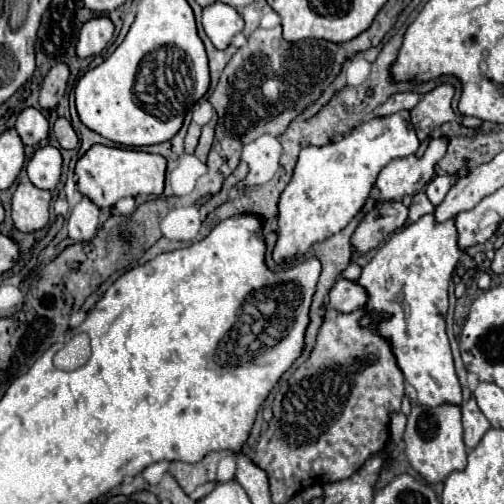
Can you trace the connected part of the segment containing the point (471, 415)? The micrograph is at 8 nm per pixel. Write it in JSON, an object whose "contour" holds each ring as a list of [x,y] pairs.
{"contour":[[[469,399],[469,403],[463,405],[463,429],[465,429],[463,441],[465,441],[467,449],[473,449],[481,441],[481,437],[491,429],[491,423],[479,411],[479,407],[473,399]]]}

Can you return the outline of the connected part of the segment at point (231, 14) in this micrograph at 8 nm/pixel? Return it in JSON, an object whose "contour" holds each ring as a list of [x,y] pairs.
{"contour":[[[223,1],[207,5],[203,9],[201,23],[207,37],[217,49],[225,49],[231,43],[231,37],[243,29],[243,17],[237,13],[235,7],[225,5]]]}

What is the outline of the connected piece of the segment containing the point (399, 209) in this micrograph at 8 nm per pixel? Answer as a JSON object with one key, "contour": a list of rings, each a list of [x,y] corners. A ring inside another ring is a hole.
{"contour":[[[379,203],[365,213],[359,227],[353,233],[353,247],[357,253],[365,253],[381,245],[395,229],[407,223],[409,209],[403,203]]]}

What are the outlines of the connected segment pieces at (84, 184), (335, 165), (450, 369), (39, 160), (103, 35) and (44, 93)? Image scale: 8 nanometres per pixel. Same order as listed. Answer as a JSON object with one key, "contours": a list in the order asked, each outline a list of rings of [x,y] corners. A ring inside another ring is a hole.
{"contours":[[[[93,145],[75,165],[77,187],[89,197],[97,207],[113,207],[121,197],[137,195],[161,195],[165,183],[165,165],[167,161],[161,155],[151,155],[127,147],[105,147]]],[[[399,111],[383,119],[369,119],[339,143],[305,147],[299,153],[295,173],[277,203],[277,241],[271,253],[277,265],[301,259],[315,241],[339,233],[367,201],[379,171],[397,157],[417,153],[419,139],[405,115],[407,111]]],[[[423,215],[419,221],[395,231],[357,279],[357,285],[369,293],[361,327],[373,329],[389,341],[405,381],[417,389],[419,403],[429,407],[441,403],[461,405],[461,387],[445,331],[447,289],[459,259],[455,223],[435,223],[433,215]]],[[[43,145],[27,163],[27,175],[35,187],[53,191],[61,179],[61,165],[63,159],[59,149],[53,145]]],[[[107,15],[89,19],[81,27],[79,43],[77,43],[77,55],[79,57],[89,57],[89,55],[101,53],[103,47],[113,37],[113,31],[115,31],[115,25],[113,25],[113,21]]],[[[57,63],[55,67],[51,67],[51,71],[47,73],[41,91],[39,91],[39,105],[43,109],[55,109],[59,99],[65,93],[67,87],[67,79],[69,79],[69,67],[67,63]]]]}

